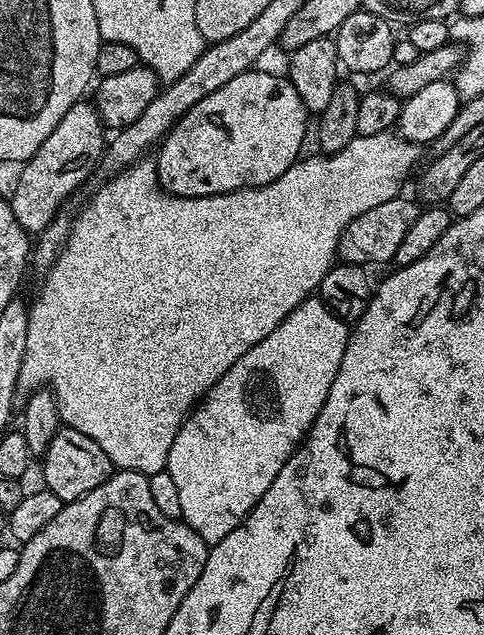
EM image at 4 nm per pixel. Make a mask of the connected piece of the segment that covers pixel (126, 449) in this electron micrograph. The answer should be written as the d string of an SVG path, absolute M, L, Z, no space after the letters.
M383 131L374 137L357 135L346 149L333 155L315 153L307 159L297 159L282 177L265 187L247 187L241 191L231 191L221 195L206 197L182 197L172 195L164 190L158 181L155 158L145 157L137 163L118 171L111 176L92 196L88 204L72 219L72 232L68 235L66 245L60 256L47 268L41 295L31 300L26 329L26 357L22 357L22 371L18 373L19 390L31 393L37 388L47 385L56 397L57 411L61 424L78 429L78 433L86 433L110 457L113 468L121 471L137 471L149 476L165 470L170 457L170 445L174 445L174 437L178 437L178 429L184 424L196 404L208 394L210 388L262 337L270 337L287 315L297 307L303 299L319 292L322 277L337 262L340 249L340 238L354 221L354 217L362 217L374 205L382 205L382 201L390 201L401 194L404 182L412 171L412 166L420 159L421 148L403 139L400 134Z

